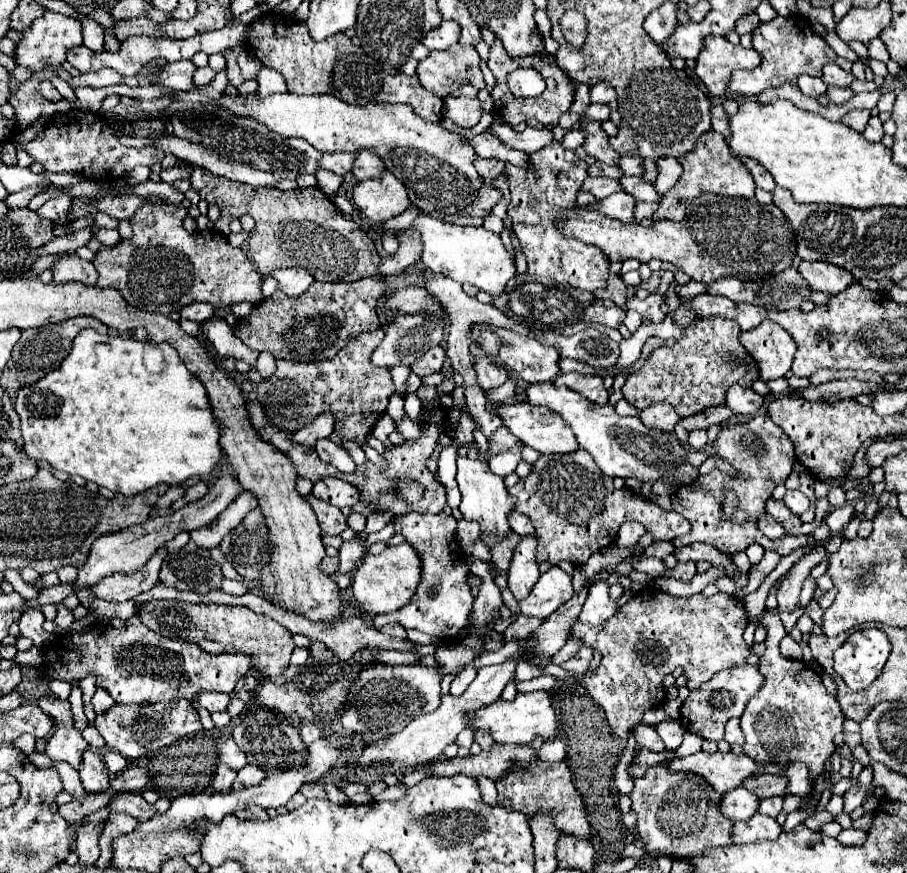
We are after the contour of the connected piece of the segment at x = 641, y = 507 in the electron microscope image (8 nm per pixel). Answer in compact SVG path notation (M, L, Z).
M581 448L571 454L541 456L533 464L532 472L521 478L509 494L517 498L515 510L525 514L535 526L539 540L539 564L549 562L551 566L557 566L563 560L577 566L585 564L591 554L615 542L619 526L627 520L641 522L655 536L655 540L675 540L691 528L681 514L663 510L631 488L617 490L613 486L613 478L601 474L593 458L589 458L589 454Z

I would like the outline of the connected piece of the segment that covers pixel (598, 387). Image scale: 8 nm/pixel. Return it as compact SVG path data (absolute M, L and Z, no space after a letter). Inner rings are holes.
M565 372L565 374L559 374L553 384L567 386L567 388L579 392L581 396L589 398L595 404L605 404L609 400L609 392L603 386L603 378L597 374L587 376L587 374L579 374L579 372Z

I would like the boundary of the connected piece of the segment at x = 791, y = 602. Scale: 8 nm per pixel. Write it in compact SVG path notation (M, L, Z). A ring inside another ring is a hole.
M815 544L811 548L811 552L807 552L797 564L793 564L791 570L787 570L775 584L775 596L779 602L779 608L787 608L787 610L795 610L795 606L799 604L799 594L803 588L803 582L809 578L813 566L821 564L827 558L827 550L823 544Z

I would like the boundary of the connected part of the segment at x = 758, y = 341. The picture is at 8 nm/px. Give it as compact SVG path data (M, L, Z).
M765 320L757 328L741 332L739 340L757 360L761 380L783 378L795 360L797 346L793 338L773 320Z

